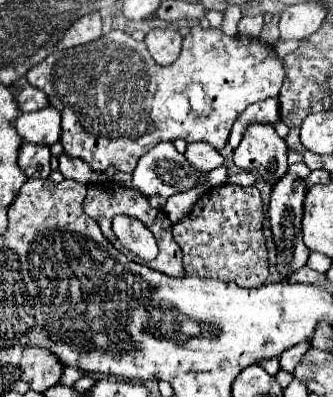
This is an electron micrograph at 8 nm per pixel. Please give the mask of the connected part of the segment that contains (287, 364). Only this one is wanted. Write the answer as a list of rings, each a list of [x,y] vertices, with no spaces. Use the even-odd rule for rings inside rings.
[[[303,343],[303,345],[295,345],[291,349],[287,349],[287,353],[283,353],[283,357],[279,357],[279,363],[281,363],[281,369],[287,371],[287,373],[293,373],[295,365],[299,363],[299,359],[303,357],[303,353],[309,349],[309,343]]]

